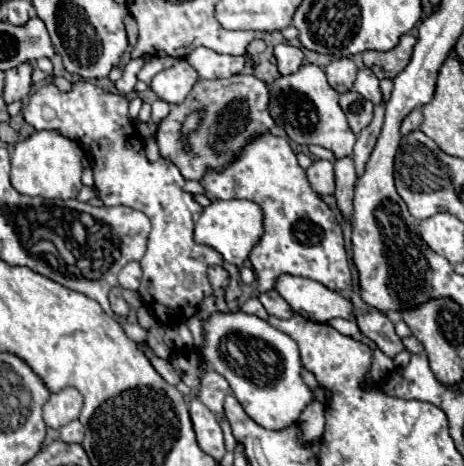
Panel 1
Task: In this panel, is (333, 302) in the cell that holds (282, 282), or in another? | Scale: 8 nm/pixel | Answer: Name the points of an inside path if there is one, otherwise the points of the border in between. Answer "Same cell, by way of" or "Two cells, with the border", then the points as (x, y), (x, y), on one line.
Same cell, by way of (304, 296)

